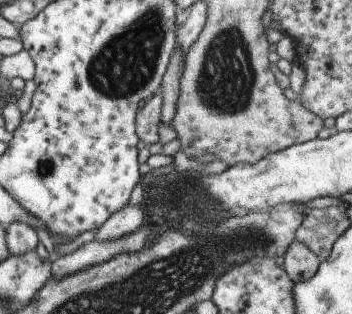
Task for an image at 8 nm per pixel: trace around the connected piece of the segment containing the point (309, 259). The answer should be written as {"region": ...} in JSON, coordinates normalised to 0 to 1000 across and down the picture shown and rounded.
{"region":[[[841,761],[821,780],[807,812],[807,860],[832,901],[855,901],[889,882],[915,828],[878,780]]]}

